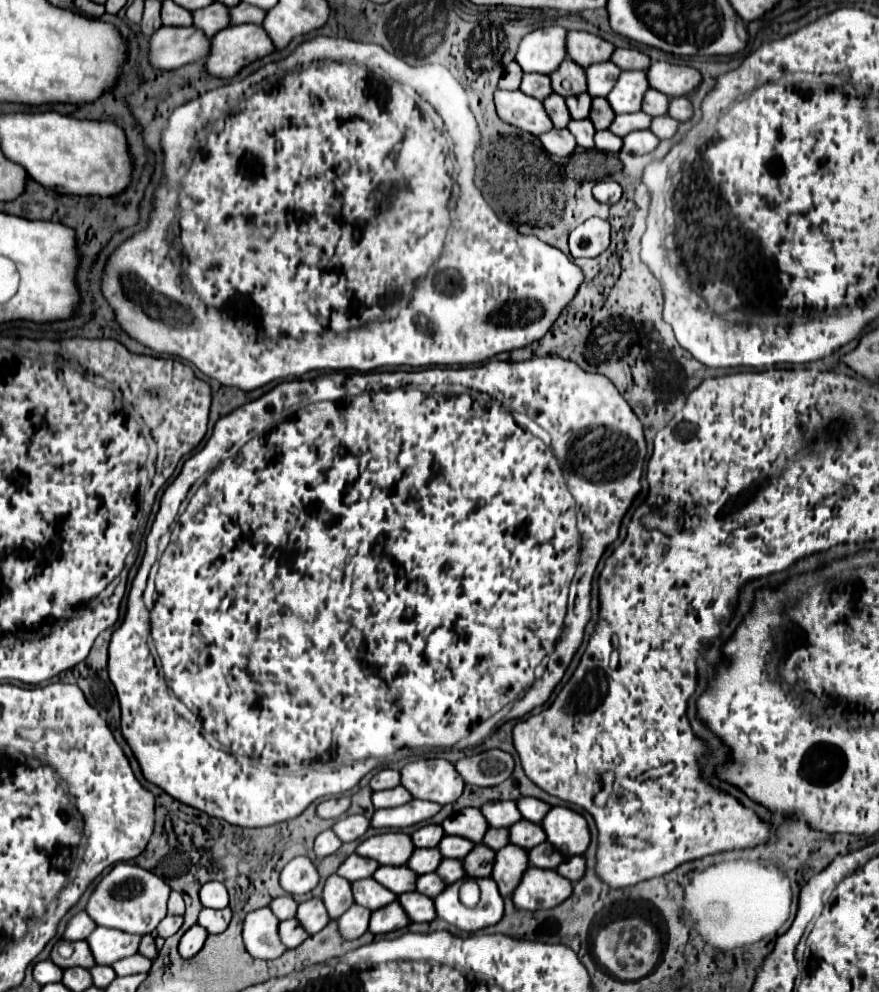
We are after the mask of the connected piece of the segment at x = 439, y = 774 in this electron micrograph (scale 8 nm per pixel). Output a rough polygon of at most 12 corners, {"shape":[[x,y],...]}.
{"shape":[[442,758],[406,764],[400,784],[412,798],[456,802],[464,780]]}

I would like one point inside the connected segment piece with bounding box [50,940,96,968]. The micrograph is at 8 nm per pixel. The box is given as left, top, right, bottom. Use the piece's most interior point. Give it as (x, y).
(82, 957)

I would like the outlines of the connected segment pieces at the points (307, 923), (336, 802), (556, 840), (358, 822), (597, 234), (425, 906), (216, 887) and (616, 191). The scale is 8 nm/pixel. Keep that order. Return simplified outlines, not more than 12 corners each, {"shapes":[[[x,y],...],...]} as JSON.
{"shapes":[[[320,898],[298,906],[296,920],[308,934],[320,932],[328,912]],[[348,796],[330,798],[318,804],[320,818],[338,818],[350,806]],[[566,806],[544,816],[546,840],[564,856],[584,854],[586,820]],[[362,814],[338,818],[332,830],[342,842],[358,840],[370,826]],[[588,218],[570,232],[574,258],[596,258],[610,244],[608,220]],[[406,892],[398,896],[412,922],[436,918],[434,900]],[[206,882],[200,902],[206,908],[226,908],[228,892],[222,882]],[[602,180],[594,186],[594,198],[614,204],[622,188],[614,180]]]}

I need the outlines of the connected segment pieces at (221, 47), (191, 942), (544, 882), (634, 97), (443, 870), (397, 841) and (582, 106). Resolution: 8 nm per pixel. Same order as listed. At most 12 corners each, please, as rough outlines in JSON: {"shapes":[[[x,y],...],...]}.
{"shapes":[[[228,26],[212,38],[204,70],[232,78],[270,54],[262,26]],[[192,926],[180,938],[178,952],[192,958],[204,946],[208,932]],[[528,868],[512,892],[520,910],[548,910],[572,894],[556,870]],[[622,70],[606,96],[616,114],[638,112],[648,80]],[[442,860],[436,874],[444,884],[466,876],[460,860]],[[404,832],[362,840],[358,856],[378,864],[402,866],[414,846]],[[586,92],[568,96],[566,106],[576,120],[588,118],[590,98]]]}

